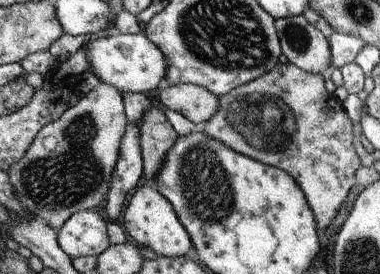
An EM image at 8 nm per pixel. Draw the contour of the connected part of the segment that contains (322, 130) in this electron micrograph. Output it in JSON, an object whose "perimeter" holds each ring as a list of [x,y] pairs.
{"perimeter":[[[289,61],[285,64],[278,63],[261,77],[219,97],[217,113],[201,126],[206,134],[236,152],[285,170],[303,190],[319,229],[325,229],[335,219],[348,191],[356,183],[355,172],[362,166],[353,146],[353,121],[335,94],[331,95],[325,90],[325,79],[326,76],[310,74]]]}

